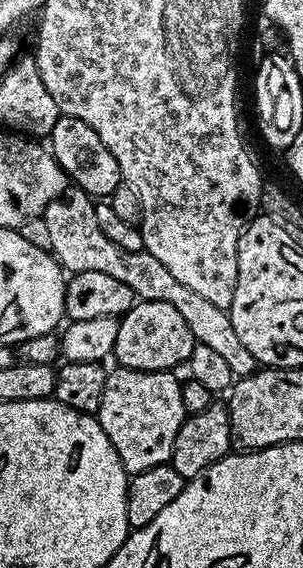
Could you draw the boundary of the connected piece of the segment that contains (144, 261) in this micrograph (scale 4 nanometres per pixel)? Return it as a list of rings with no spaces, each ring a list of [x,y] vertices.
[[[78,190],[64,192],[60,199],[49,202],[42,218],[49,229],[50,255],[68,273],[98,270],[100,274],[117,278],[117,282],[125,282],[125,286],[129,286],[129,290],[133,290],[139,300],[169,302],[169,306],[174,306],[181,313],[181,318],[185,318],[195,343],[210,346],[229,365],[232,377],[252,376],[257,371],[253,354],[249,354],[249,350],[241,343],[241,338],[237,338],[237,330],[233,330],[230,311],[221,306],[213,306],[213,302],[206,300],[203,295],[196,294],[194,290],[189,290],[189,286],[177,282],[177,278],[173,278],[173,274],[165,270],[164,264],[153,258],[153,254],[145,250],[126,252],[117,246],[117,242],[109,242],[109,238],[105,238],[99,228],[95,204],[87,193]]]

